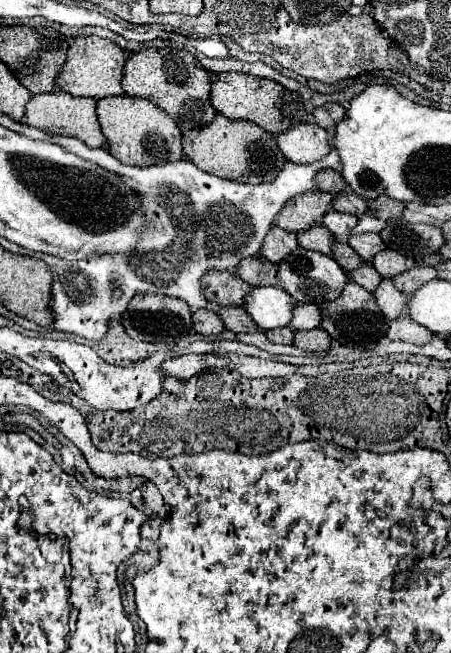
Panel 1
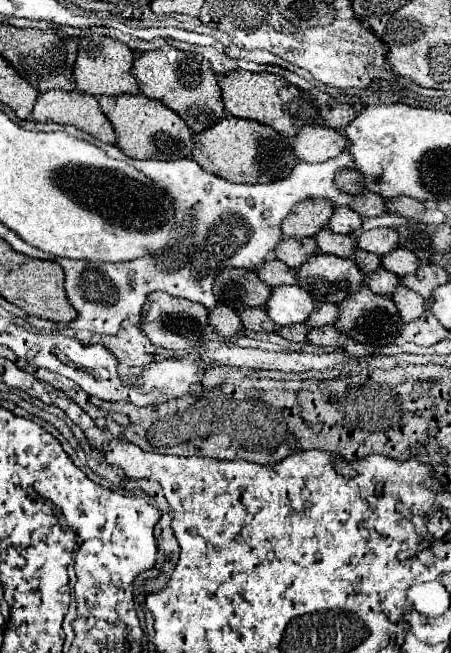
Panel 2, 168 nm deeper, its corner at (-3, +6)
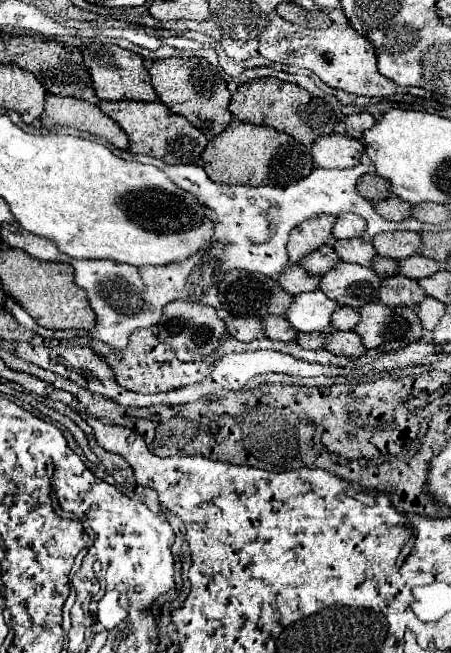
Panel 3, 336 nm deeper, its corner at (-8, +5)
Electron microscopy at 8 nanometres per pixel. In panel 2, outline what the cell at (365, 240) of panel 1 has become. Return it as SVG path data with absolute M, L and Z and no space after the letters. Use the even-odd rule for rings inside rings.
M394 228L368 230L368 232L362 232L356 242L362 250L384 256L384 254L392 252L398 246L398 232Z

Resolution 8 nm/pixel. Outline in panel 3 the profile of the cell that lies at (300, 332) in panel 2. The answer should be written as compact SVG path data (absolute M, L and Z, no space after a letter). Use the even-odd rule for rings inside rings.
M299 333L297 337L297 343L303 349L321 349L325 347L325 341L327 341L325 333Z

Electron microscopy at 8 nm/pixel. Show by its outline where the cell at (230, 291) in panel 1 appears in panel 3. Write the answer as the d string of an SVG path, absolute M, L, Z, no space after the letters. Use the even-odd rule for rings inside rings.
M229 271L223 281L219 283L219 301L221 305L235 317L269 317L269 315L285 315L287 307L293 301L293 295L285 293L283 287L271 279L263 277L257 273L247 273L247 271Z

